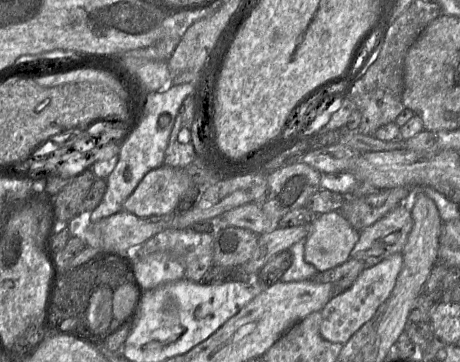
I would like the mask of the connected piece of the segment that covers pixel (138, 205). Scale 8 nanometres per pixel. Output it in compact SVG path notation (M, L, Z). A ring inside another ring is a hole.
M163 164L149 171L123 204L123 210L138 217L165 215L175 211L183 195L192 192L195 184L185 168L174 168Z

